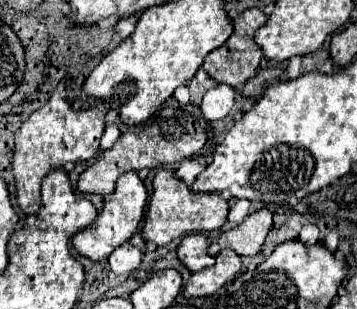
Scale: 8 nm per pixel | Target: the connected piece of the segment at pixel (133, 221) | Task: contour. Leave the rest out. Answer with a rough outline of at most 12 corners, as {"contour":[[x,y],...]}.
{"contour":[[137,172],[119,178],[105,208],[73,238],[95,262],[127,242],[145,214]]}

